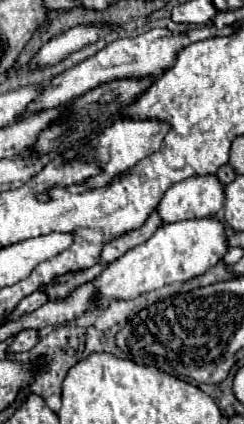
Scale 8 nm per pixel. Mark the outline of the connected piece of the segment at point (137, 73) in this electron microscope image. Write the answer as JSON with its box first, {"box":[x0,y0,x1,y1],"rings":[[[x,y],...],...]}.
{"box":[27,29,189,113],"rings":[[[149,29],[143,35],[137,37],[125,37],[125,39],[117,39],[113,43],[109,43],[105,49],[101,49],[97,55],[81,61],[79,65],[63,71],[61,75],[53,77],[49,81],[49,85],[45,87],[45,93],[41,93],[41,101],[33,101],[33,105],[29,105],[27,111],[35,113],[35,111],[43,111],[43,109],[51,109],[63,103],[69,103],[85,93],[89,93],[91,89],[115,81],[115,79],[147,79],[147,77],[161,77],[161,73],[165,73],[165,69],[169,69],[169,65],[173,65],[175,55],[189,45],[189,31],[187,33],[171,33],[167,29]]]}

